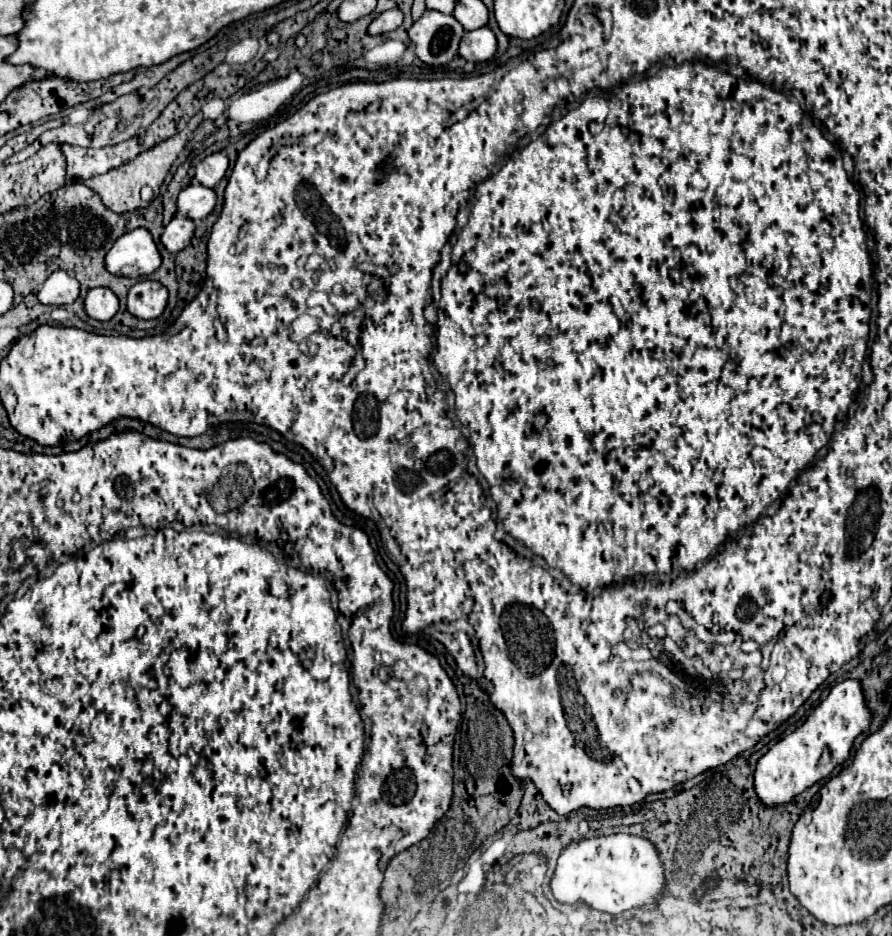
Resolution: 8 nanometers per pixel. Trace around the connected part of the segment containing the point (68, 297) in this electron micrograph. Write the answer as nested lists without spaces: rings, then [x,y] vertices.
[[[64,270],[52,272],[48,280],[40,286],[38,290],[38,300],[42,304],[50,306],[62,306],[62,304],[72,304],[80,294],[80,284],[74,276],[70,276]]]

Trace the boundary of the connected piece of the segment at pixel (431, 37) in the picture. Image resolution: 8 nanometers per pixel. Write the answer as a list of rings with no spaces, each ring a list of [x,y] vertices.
[[[426,10],[424,16],[412,24],[408,34],[416,56],[424,64],[444,66],[456,56],[464,28],[454,16]]]

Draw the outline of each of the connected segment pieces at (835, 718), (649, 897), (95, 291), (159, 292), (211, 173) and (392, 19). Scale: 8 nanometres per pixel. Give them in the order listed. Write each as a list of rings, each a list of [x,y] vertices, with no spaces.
[[[858,680],[836,684],[830,694],[812,710],[808,720],[792,734],[776,742],[758,762],[754,770],[754,790],[762,806],[774,808],[790,802],[794,796],[826,778],[842,764],[852,750],[852,742],[870,726],[870,710],[866,708],[862,686]]]
[[[612,834],[580,840],[562,850],[552,878],[552,892],[558,902],[584,902],[594,910],[620,914],[628,908],[652,908],[654,898],[664,890],[662,862],[658,850],[640,836]]]
[[[92,288],[84,300],[86,314],[94,320],[110,320],[118,312],[118,298],[110,288]]]
[[[140,280],[128,292],[128,312],[142,320],[158,318],[168,304],[168,290],[156,280]]]
[[[224,152],[210,154],[196,166],[196,180],[206,188],[214,188],[226,176],[228,164],[230,162]]]
[[[398,8],[386,10],[386,12],[382,12],[378,18],[372,20],[372,24],[370,24],[370,28],[368,28],[368,34],[376,36],[376,34],[384,34],[384,32],[396,30],[396,28],[400,28],[402,18],[404,18],[404,14],[402,14]]]

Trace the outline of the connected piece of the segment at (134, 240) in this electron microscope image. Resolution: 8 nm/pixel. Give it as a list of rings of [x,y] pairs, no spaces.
[[[136,228],[110,248],[106,256],[106,268],[118,276],[150,276],[162,264],[162,256],[152,240],[152,234],[146,228]]]

